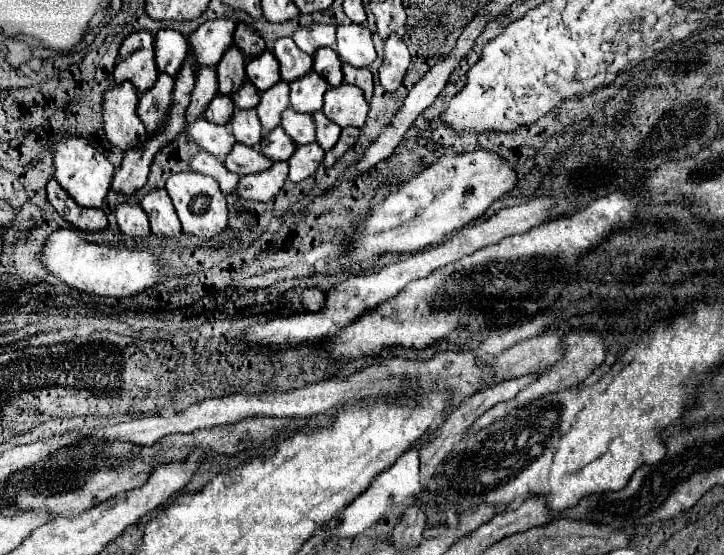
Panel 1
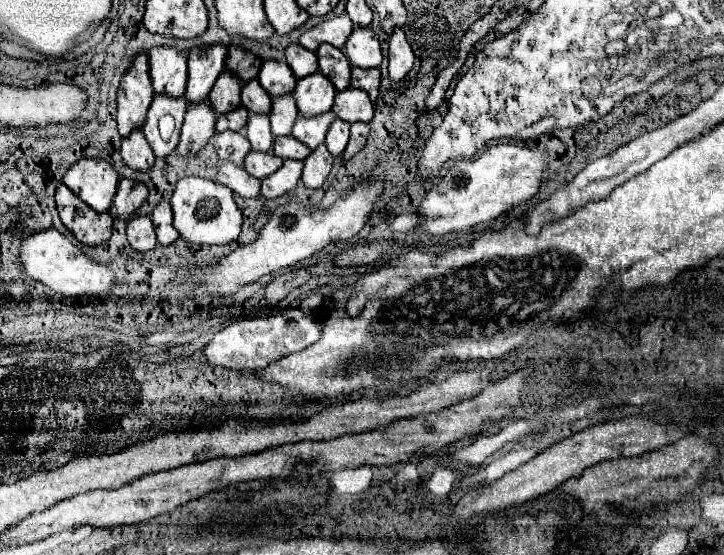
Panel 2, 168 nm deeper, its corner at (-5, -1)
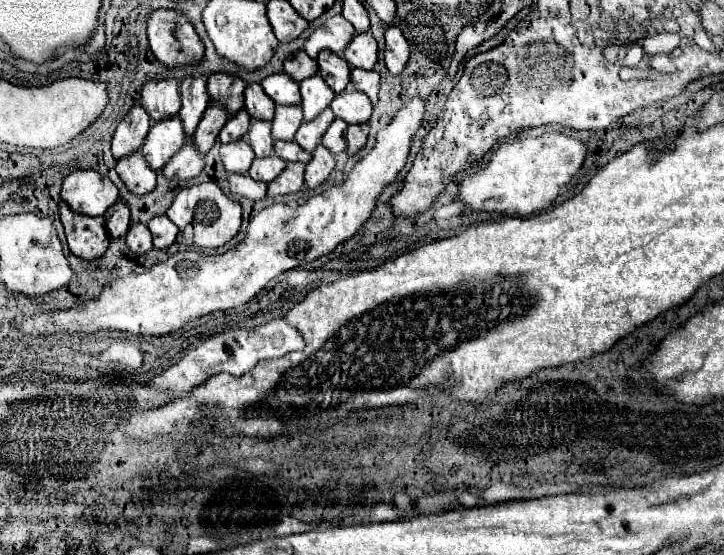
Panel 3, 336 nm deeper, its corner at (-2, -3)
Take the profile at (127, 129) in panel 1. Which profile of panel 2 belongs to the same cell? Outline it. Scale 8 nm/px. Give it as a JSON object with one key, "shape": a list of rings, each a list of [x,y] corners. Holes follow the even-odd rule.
{"shape":[[[135,129],[127,139],[123,139],[121,157],[127,167],[135,171],[143,171],[143,173],[147,173],[155,163],[155,155],[151,147],[147,145],[147,139],[143,137],[141,129]]]}

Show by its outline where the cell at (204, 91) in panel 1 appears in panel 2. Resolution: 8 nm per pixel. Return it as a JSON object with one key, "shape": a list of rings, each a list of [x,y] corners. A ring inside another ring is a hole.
{"shape":[[[209,101],[199,105],[189,105],[181,129],[181,141],[175,153],[179,157],[197,155],[215,135],[215,121],[217,121],[217,113],[211,109]]]}

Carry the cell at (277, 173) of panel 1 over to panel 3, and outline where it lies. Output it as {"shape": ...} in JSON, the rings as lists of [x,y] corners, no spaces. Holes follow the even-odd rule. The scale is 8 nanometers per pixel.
{"shape":[[[288,163],[282,175],[268,183],[268,197],[296,193],[300,191],[302,183],[304,183],[304,163]]]}

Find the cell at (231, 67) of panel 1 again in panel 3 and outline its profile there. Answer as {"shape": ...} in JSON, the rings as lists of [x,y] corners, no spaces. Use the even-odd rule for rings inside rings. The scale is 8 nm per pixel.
{"shape":[[[212,103],[208,105],[208,109],[204,111],[204,117],[194,133],[196,145],[202,153],[208,153],[210,147],[214,145],[220,129],[224,127],[224,123],[228,121],[228,111],[224,111],[224,107],[212,107]]]}

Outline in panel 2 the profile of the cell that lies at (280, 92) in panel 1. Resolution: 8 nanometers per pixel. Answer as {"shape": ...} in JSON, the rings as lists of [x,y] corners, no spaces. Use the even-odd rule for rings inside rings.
{"shape":[[[293,95],[275,97],[275,99],[273,99],[273,111],[271,111],[271,115],[269,115],[273,135],[275,135],[275,137],[291,135],[291,129],[293,129],[293,125],[295,125],[297,115],[299,115],[299,109],[297,109],[297,103],[295,103]]]}

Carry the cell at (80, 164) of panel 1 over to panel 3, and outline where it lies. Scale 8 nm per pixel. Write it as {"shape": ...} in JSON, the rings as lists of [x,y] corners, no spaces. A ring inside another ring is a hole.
{"shape":[[[74,171],[62,181],[62,199],[82,215],[104,215],[118,201],[118,187],[98,171]]]}

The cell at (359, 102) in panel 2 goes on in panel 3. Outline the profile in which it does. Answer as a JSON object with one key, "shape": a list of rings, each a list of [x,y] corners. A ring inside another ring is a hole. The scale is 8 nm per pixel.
{"shape":[[[346,89],[344,93],[336,95],[334,101],[330,103],[330,109],[334,111],[336,117],[344,119],[350,125],[366,123],[372,115],[372,103],[370,103],[368,95],[356,91],[356,89]]]}

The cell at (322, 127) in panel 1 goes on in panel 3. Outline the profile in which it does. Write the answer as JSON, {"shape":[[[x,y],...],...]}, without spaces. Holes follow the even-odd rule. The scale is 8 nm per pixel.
{"shape":[[[336,119],[336,121],[328,127],[328,131],[324,133],[322,145],[324,145],[330,153],[334,153],[334,155],[342,153],[342,151],[346,149],[346,129],[348,129],[348,123],[344,123],[342,119]]]}

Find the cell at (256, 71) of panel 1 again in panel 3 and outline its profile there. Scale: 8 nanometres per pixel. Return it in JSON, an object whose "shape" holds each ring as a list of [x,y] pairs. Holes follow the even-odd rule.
{"shape":[[[286,73],[268,75],[260,85],[264,87],[264,93],[278,105],[298,105],[300,103],[298,83]]]}

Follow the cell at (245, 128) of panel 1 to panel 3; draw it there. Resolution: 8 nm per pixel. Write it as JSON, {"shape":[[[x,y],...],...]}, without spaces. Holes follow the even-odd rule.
{"shape":[[[254,121],[248,131],[248,143],[254,149],[256,157],[272,155],[274,139],[270,135],[270,121]]]}

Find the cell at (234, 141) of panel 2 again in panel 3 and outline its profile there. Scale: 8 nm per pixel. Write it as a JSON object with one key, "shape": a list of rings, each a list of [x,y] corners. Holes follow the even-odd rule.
{"shape":[[[238,139],[238,141],[222,145],[220,147],[220,157],[222,157],[222,163],[224,163],[226,171],[230,171],[230,173],[246,173],[256,155],[254,155],[252,147],[244,139]]]}

